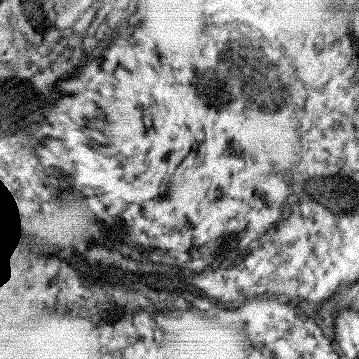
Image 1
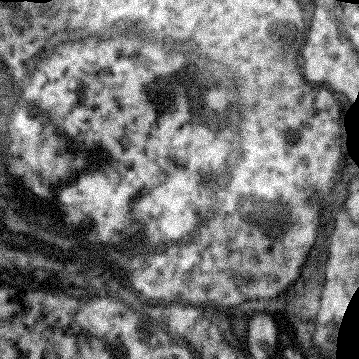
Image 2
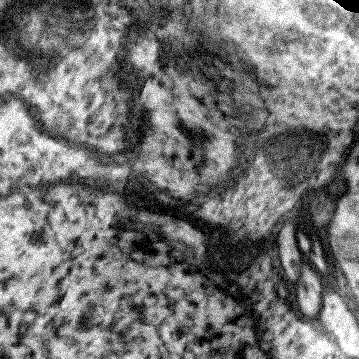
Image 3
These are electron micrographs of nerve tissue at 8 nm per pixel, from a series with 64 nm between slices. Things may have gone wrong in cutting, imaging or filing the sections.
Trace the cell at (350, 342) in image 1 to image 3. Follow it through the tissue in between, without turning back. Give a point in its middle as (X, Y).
(290, 257)

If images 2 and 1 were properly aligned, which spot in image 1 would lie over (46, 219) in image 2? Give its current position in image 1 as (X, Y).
(117, 239)

